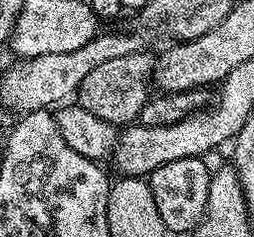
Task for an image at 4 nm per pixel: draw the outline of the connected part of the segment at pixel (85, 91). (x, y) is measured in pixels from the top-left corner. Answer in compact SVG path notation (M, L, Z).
M147 53L126 55L97 65L97 69L93 69L81 81L77 92L77 103L78 106L89 109L93 117L101 117L101 121L112 123L117 129L123 129L138 120L141 109L149 98L147 90L152 90L152 87L152 56L147 56Z

